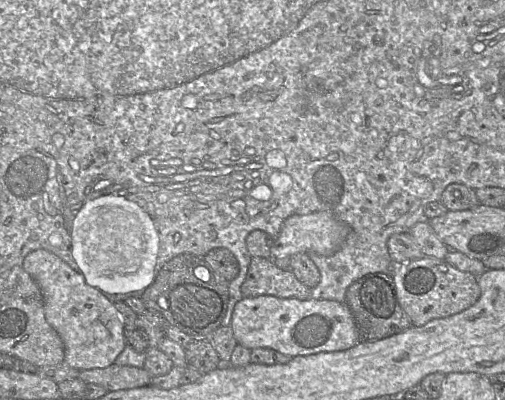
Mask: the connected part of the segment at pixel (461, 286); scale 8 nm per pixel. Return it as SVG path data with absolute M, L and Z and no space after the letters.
M424 256L394 264L392 273L397 300L414 327L461 313L476 304L481 297L478 277L457 269L445 260Z

